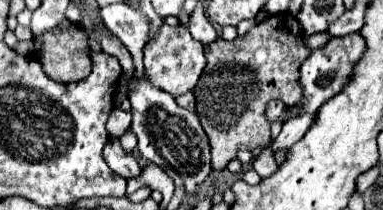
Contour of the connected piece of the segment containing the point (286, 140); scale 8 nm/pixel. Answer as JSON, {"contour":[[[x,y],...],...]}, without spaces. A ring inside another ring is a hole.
{"contour":[[[299,115],[299,117],[289,119],[289,121],[283,125],[279,137],[271,143],[273,155],[275,155],[277,151],[281,151],[281,149],[285,149],[285,151],[291,149],[291,147],[305,135],[305,131],[311,127],[311,123],[313,123],[313,115]]]}

